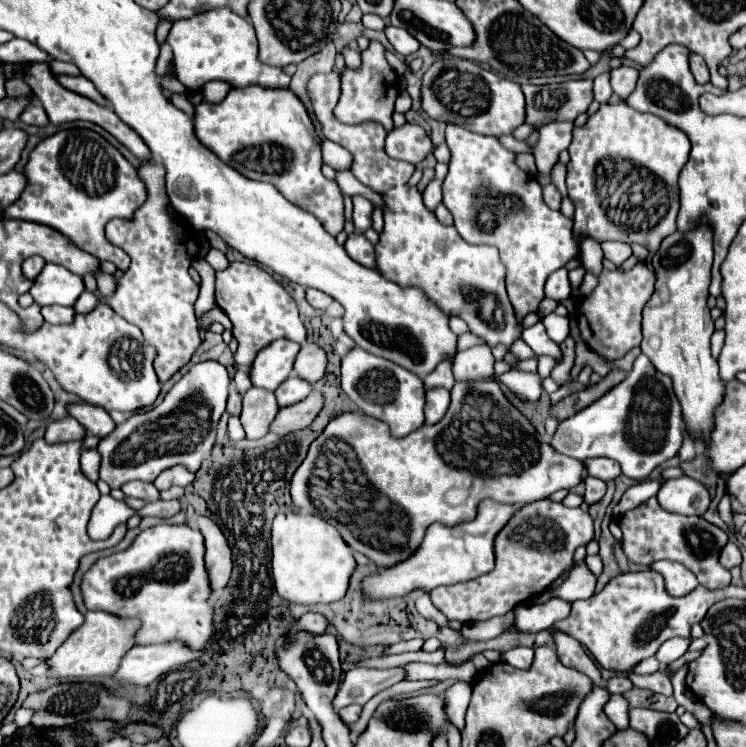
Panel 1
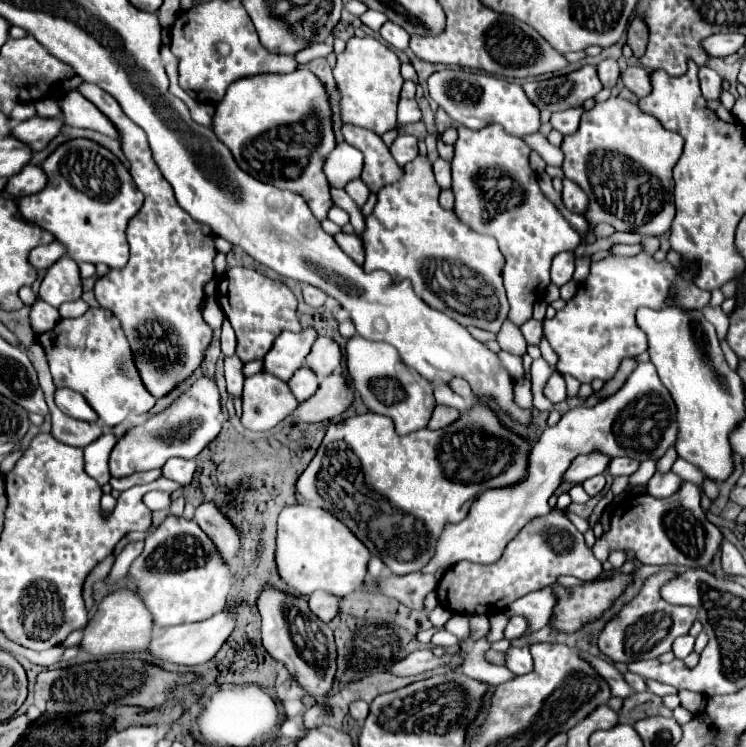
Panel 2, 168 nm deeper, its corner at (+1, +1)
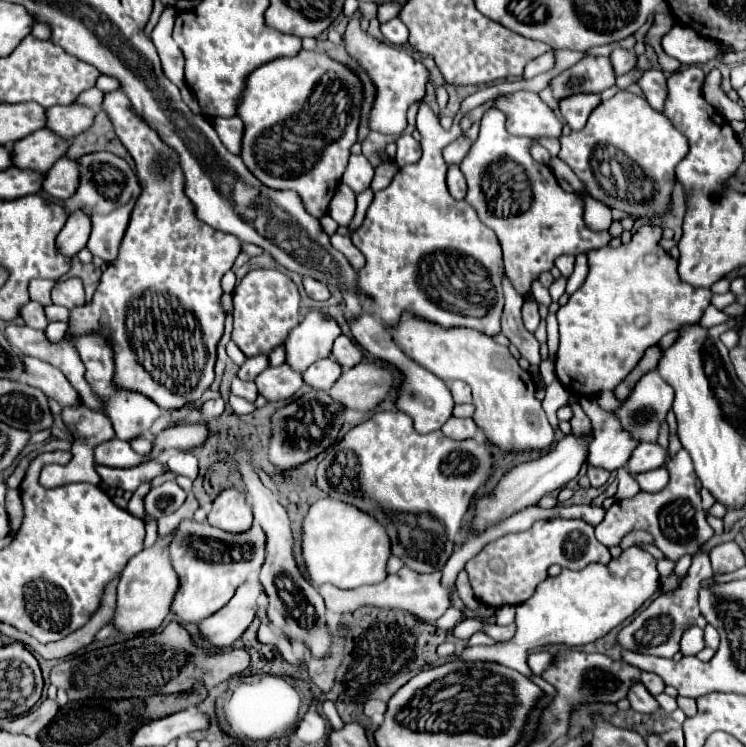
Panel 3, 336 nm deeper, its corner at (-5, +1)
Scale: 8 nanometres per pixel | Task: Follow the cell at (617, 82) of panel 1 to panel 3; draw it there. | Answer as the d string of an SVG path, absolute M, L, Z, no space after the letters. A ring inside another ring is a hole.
M648 69L642 73L642 77L638 79L640 89L644 91L646 101L650 103L652 109L662 111L664 99L666 99L666 75L660 69Z

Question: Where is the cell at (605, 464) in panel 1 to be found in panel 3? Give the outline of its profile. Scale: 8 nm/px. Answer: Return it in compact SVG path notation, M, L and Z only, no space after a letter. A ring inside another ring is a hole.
M642 443L642 445L638 445L632 451L632 457L628 459L626 469L632 475L646 473L646 471L652 471L652 469L662 467L666 463L666 457L668 457L668 453L660 445L656 445L656 443L654 445L652 443Z

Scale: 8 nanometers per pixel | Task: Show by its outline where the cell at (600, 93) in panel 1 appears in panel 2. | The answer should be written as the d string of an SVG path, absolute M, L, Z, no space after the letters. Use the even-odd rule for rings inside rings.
M604 59L600 65L598 65L598 77L602 81L604 87L614 87L618 77L620 77L620 67L618 67L618 61L616 59Z

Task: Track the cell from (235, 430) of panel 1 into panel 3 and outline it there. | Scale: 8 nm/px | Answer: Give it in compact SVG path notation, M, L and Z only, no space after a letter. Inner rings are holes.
M238 377L232 381L232 393L246 399L246 401L250 401L250 403L254 403L256 397L258 397L254 381L240 381Z

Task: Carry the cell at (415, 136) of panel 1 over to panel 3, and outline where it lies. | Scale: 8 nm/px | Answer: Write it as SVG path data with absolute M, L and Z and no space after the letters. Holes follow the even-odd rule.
M400 135L396 145L398 145L398 153L396 153L394 163L398 167L410 165L410 163L418 163L418 159L422 155L422 147L420 147L420 143L412 135Z

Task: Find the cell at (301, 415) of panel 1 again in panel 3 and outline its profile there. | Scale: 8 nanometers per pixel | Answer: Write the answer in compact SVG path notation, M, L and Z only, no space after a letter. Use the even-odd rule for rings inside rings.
M358 363L352 369L342 371L340 379L330 389L330 397L342 403L344 409L370 411L376 407L392 387L390 369L380 363Z

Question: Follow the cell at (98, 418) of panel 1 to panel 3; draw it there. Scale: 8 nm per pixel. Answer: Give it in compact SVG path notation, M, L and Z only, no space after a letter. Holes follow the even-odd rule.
M22 357L22 359L26 363L26 383L28 385L38 387L50 399L56 399L62 407L82 403L78 399L78 391L74 391L74 387L70 387L70 381L54 365L34 359L34 357Z

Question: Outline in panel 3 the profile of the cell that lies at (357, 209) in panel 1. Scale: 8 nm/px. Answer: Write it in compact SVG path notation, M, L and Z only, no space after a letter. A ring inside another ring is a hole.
M350 155L348 167L342 175L342 183L346 183L356 195L370 187L374 177L374 167L368 163L364 155Z

